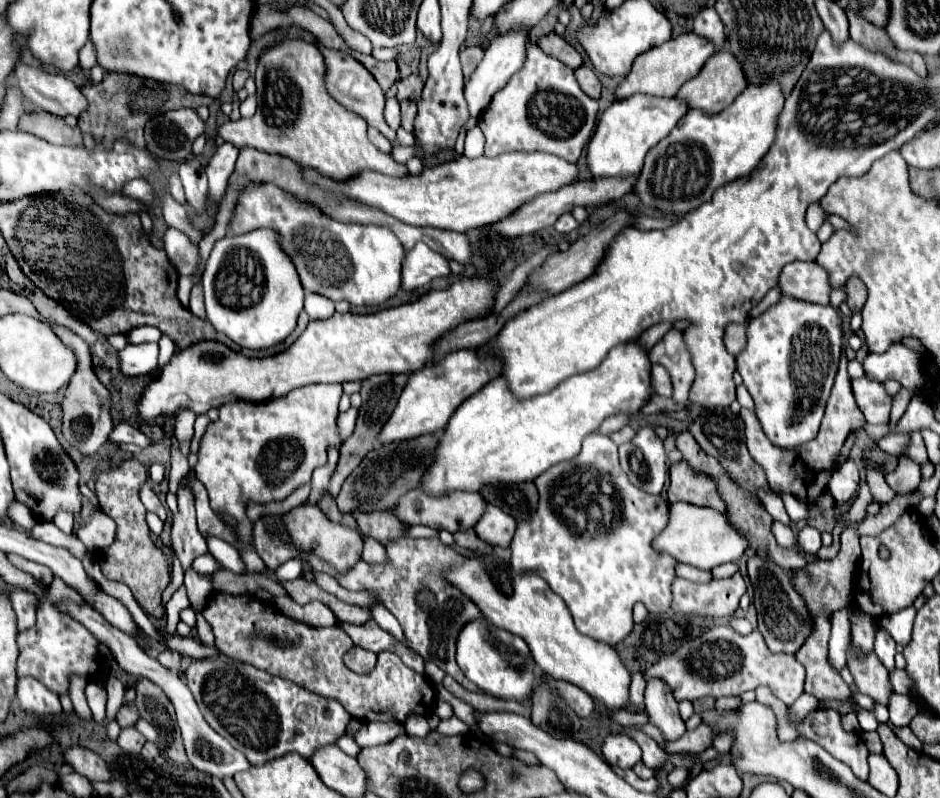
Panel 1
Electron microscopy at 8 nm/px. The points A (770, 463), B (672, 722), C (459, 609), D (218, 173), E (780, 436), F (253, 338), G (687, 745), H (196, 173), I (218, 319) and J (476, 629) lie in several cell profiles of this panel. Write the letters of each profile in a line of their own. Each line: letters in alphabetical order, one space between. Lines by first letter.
A
B
C
D
E
F I
G
H
J

